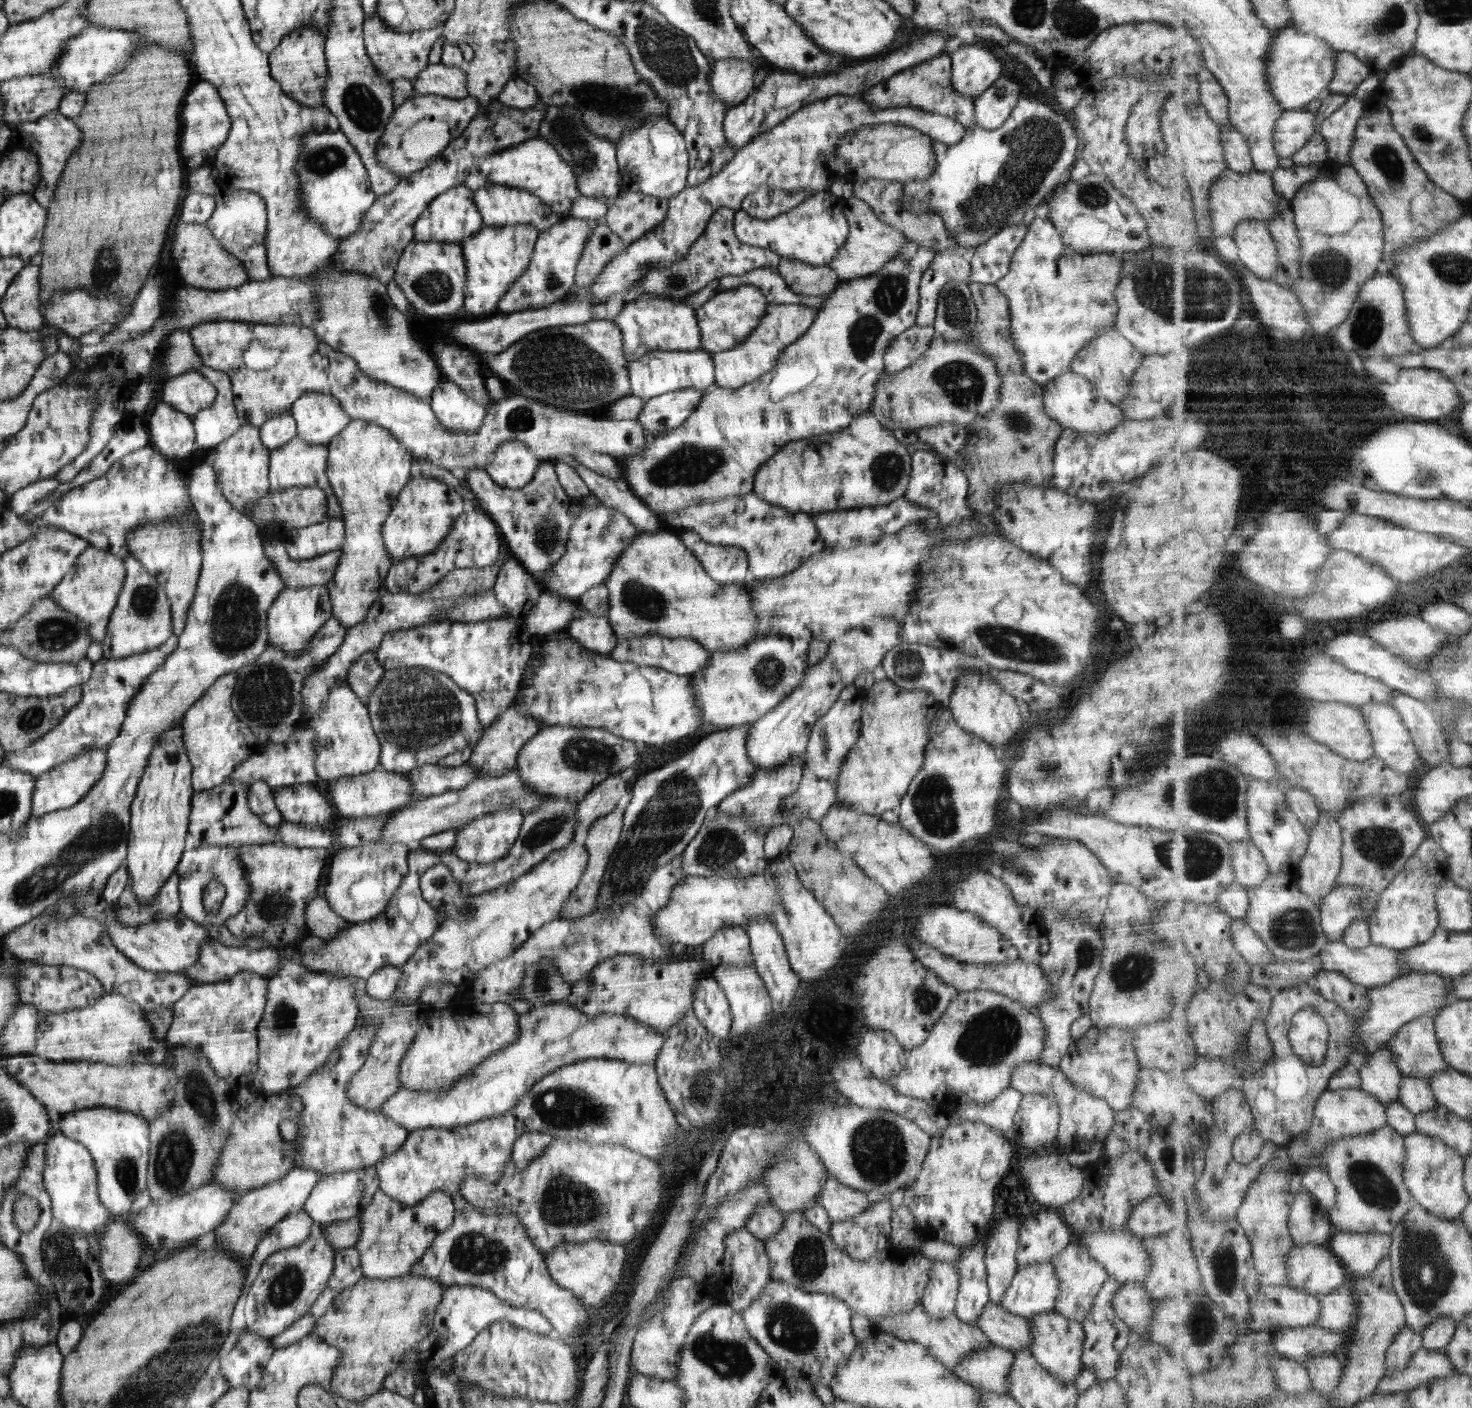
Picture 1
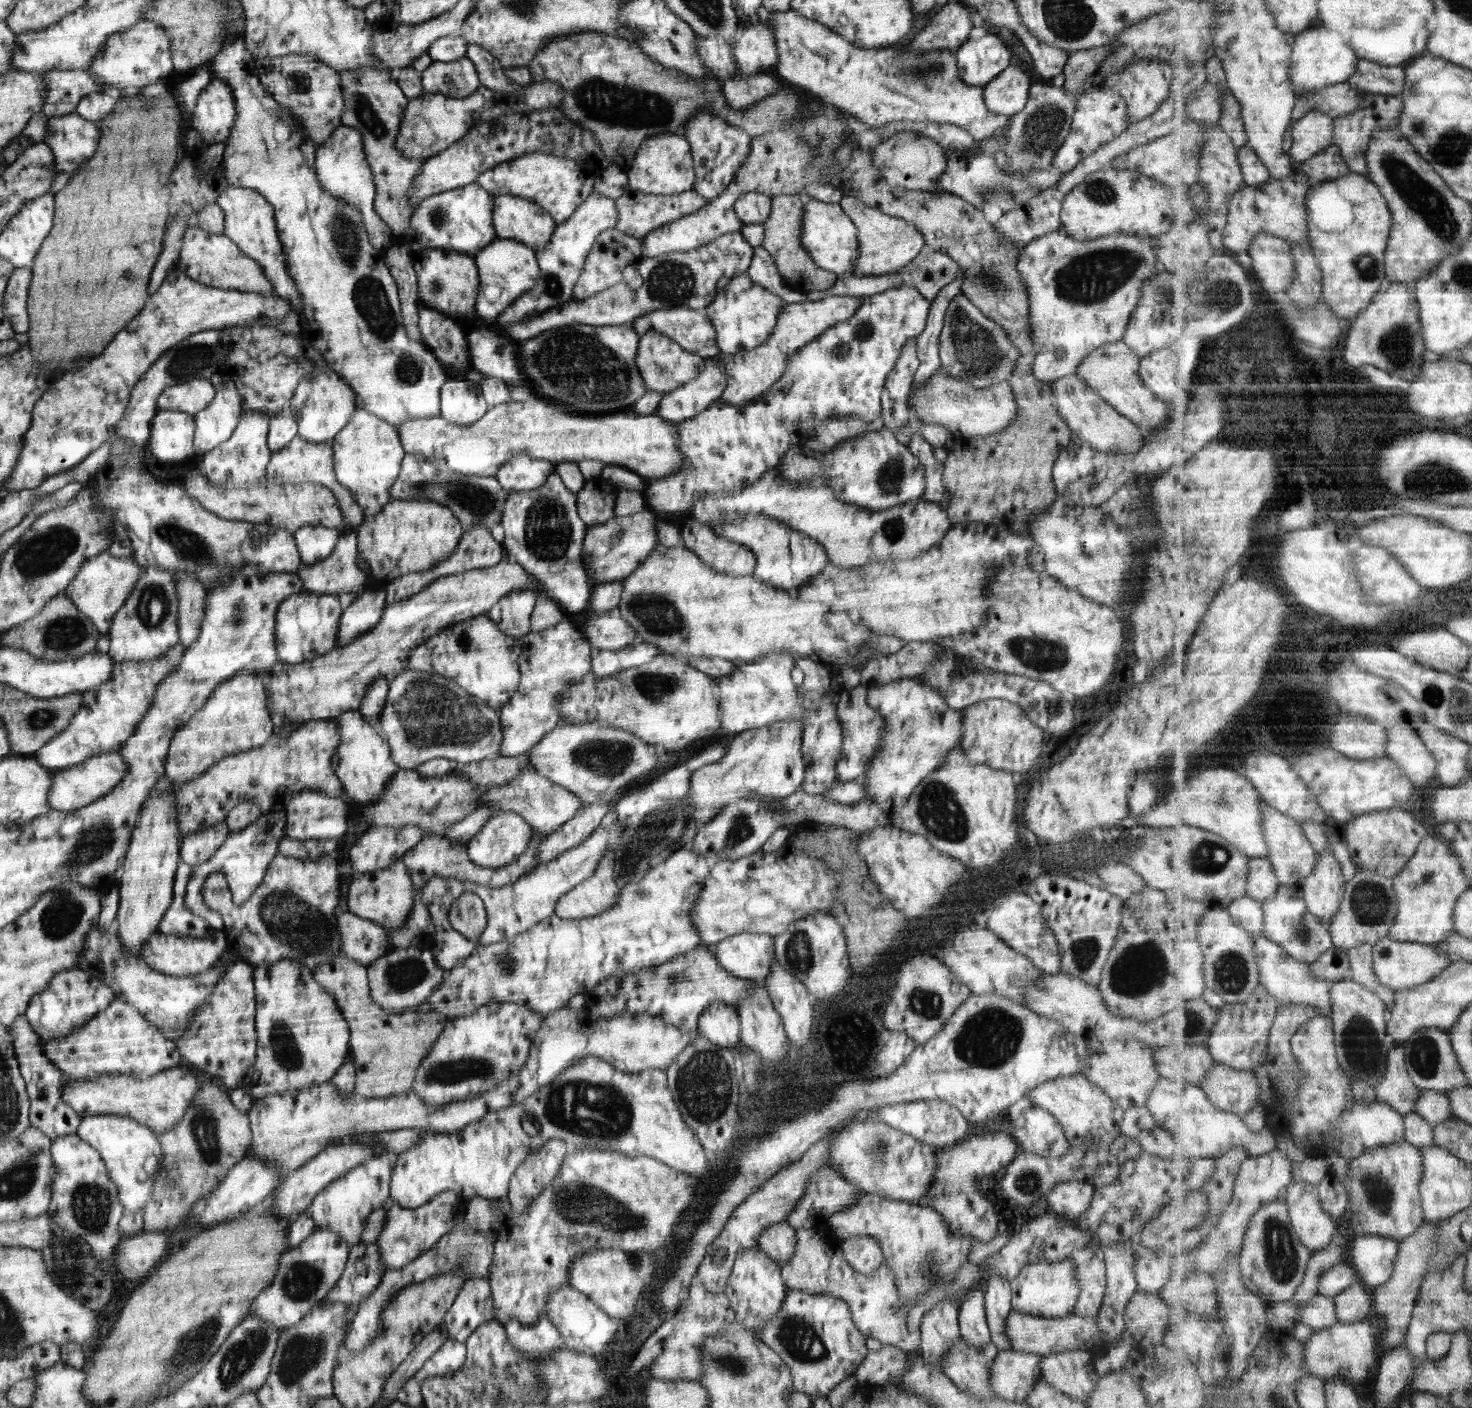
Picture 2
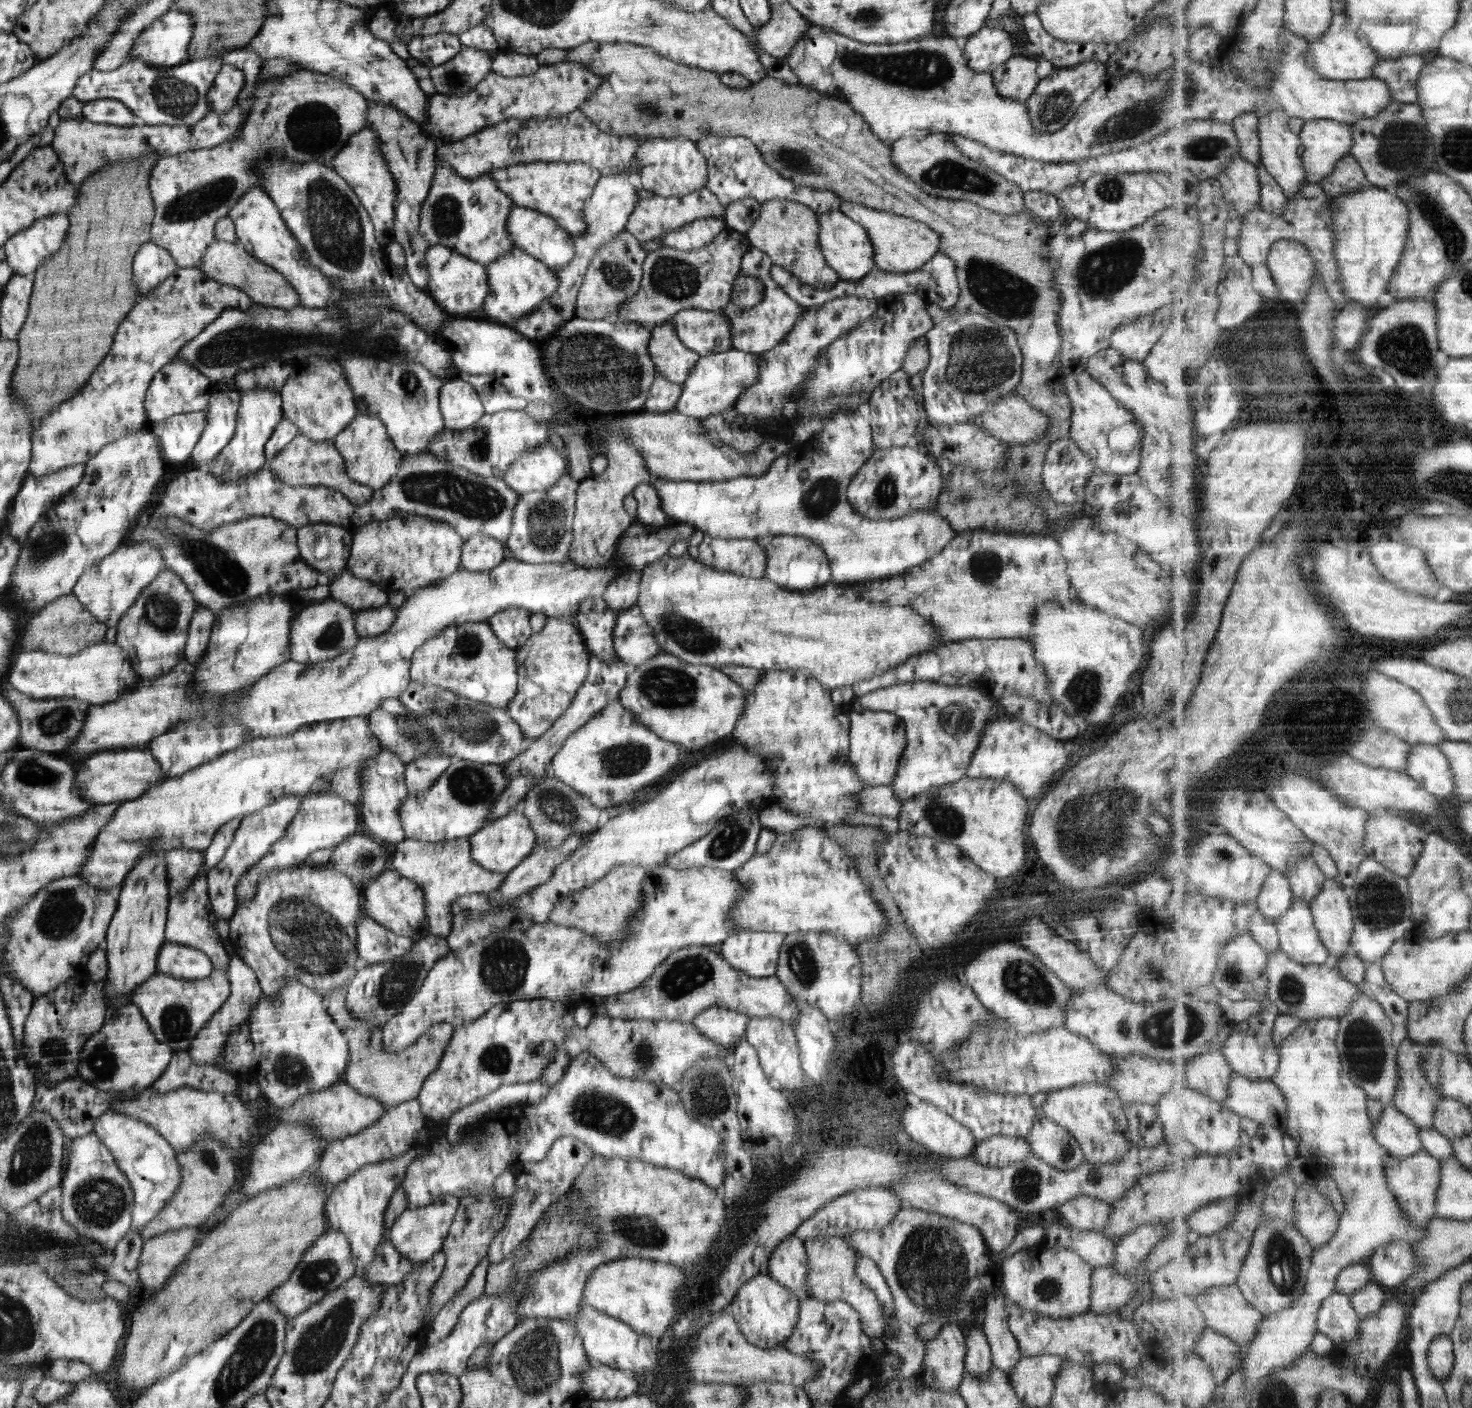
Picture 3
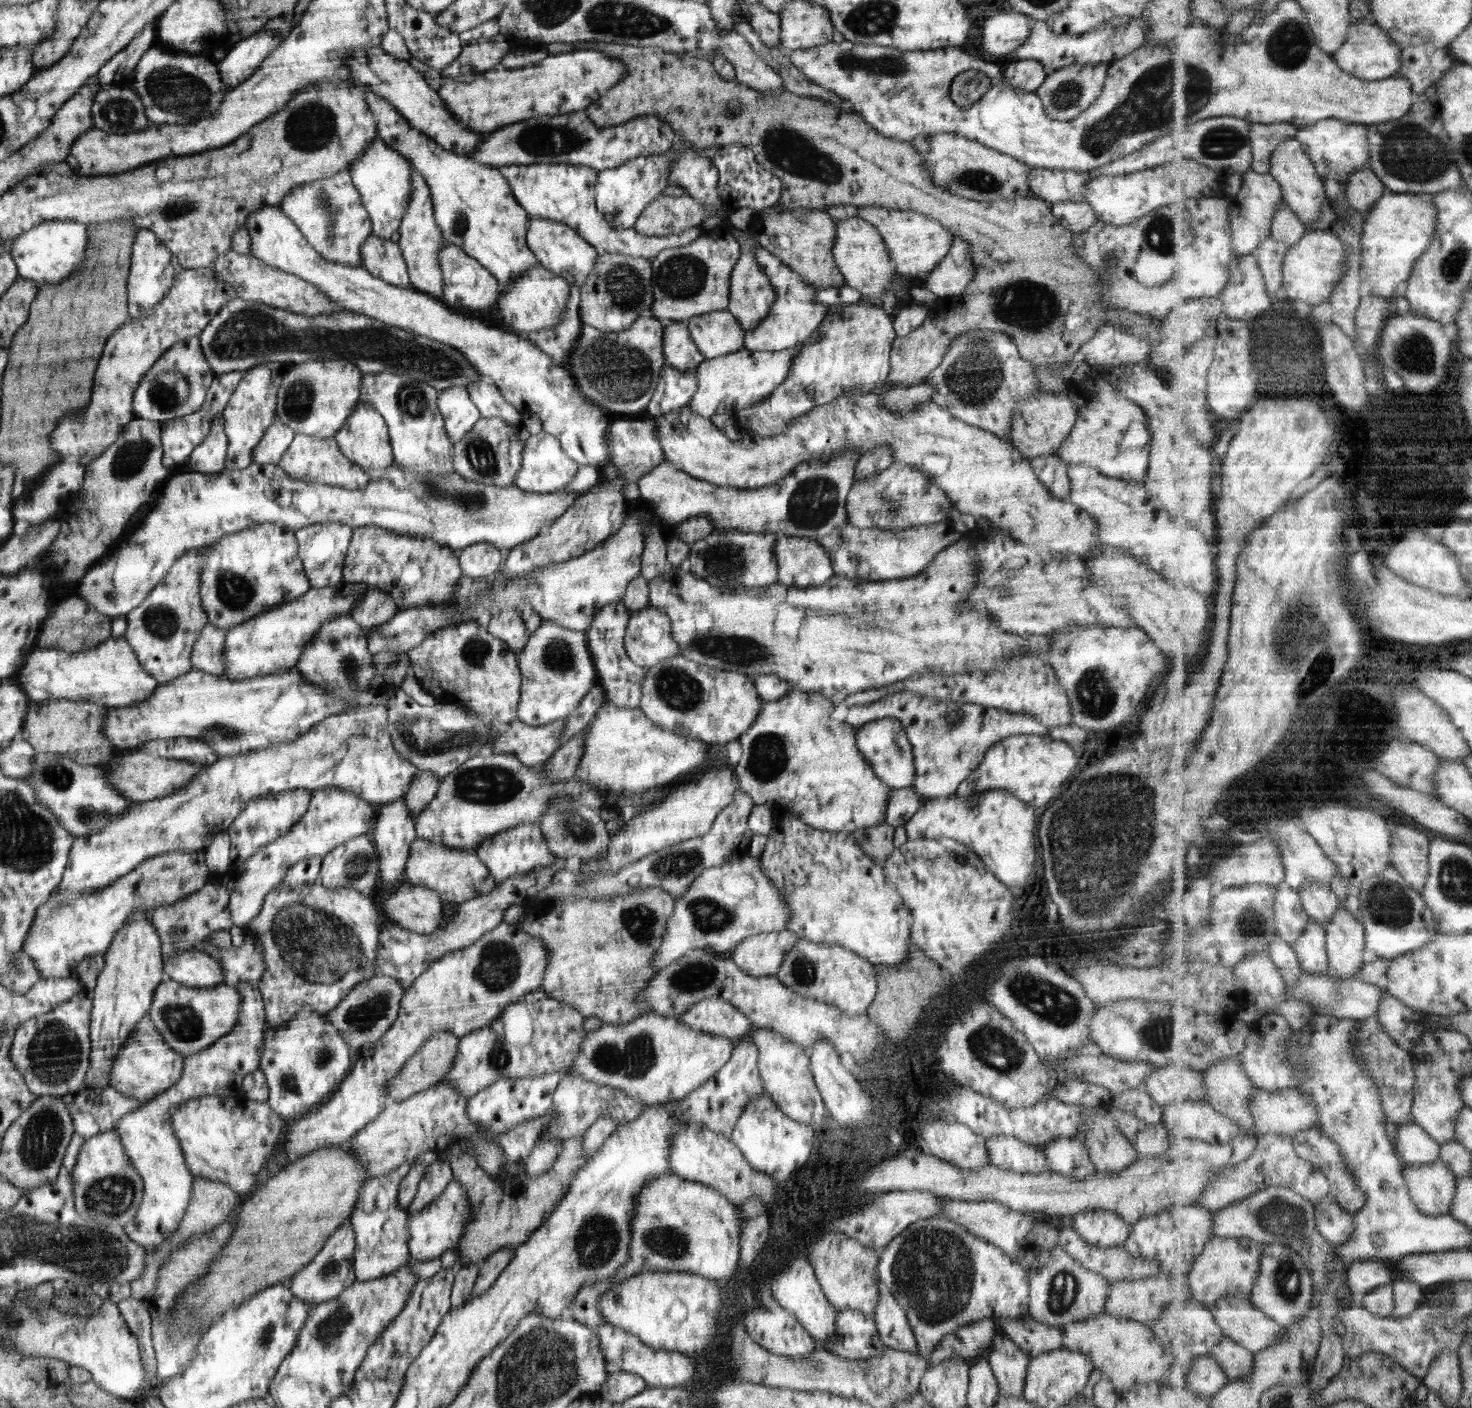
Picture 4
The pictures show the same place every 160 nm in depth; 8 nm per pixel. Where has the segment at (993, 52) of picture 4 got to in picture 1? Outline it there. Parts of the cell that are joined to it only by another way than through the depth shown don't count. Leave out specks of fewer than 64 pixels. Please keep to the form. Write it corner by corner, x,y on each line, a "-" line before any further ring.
980,41
960,45
950,56
950,81
953,90
975,98
1000,76
1001,64

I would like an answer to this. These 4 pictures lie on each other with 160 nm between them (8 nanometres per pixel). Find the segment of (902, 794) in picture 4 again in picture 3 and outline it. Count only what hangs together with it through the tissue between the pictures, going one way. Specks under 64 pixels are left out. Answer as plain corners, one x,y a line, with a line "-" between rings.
865,785
858,794
858,803
860,804
859,811
863,814
888,816
896,819
901,802
889,785
875,787

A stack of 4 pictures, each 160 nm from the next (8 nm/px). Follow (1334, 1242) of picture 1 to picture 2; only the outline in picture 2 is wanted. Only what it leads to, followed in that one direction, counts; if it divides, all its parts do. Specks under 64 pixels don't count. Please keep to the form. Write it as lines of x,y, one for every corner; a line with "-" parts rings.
1381,1235
1356,1236
1350,1243
1350,1262
1360,1272
1361,1281
1371,1288
1389,1282
1396,1269
1400,1239

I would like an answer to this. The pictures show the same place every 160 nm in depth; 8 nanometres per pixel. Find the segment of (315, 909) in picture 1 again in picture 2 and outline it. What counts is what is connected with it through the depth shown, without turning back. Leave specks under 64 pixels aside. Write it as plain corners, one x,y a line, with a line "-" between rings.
349,912
339,914
337,924
342,952
361,966
366,967
377,960
385,952
385,947
391,948
389,944
383,943
389,932
381,925

